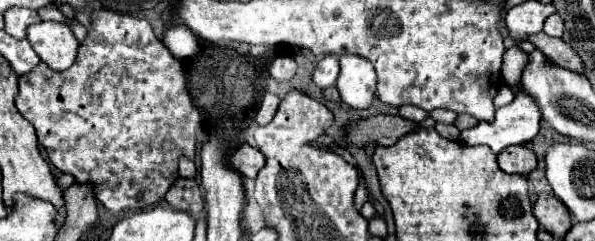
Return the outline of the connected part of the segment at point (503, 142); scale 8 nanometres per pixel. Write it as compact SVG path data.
M517 92L513 104L503 106L495 112L493 122L479 122L479 126L461 132L459 142L465 146L485 144L495 154L499 154L503 148L507 148L511 144L527 144L529 140L533 140L539 132L539 122L541 122L541 112L537 112L537 104L533 104L533 100L529 100L529 96L525 96L523 92Z

